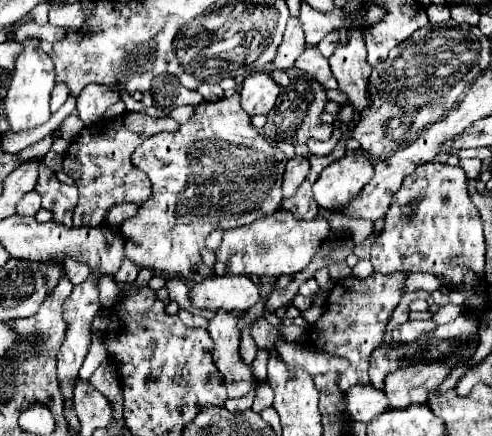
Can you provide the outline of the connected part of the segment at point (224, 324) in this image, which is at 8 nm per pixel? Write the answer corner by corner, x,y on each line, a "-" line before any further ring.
227,310
215,312
215,316
209,320
207,332
215,342
213,360
225,376
229,398
245,396
251,388
257,386
257,378
253,374
253,368
243,364
239,358
237,316

